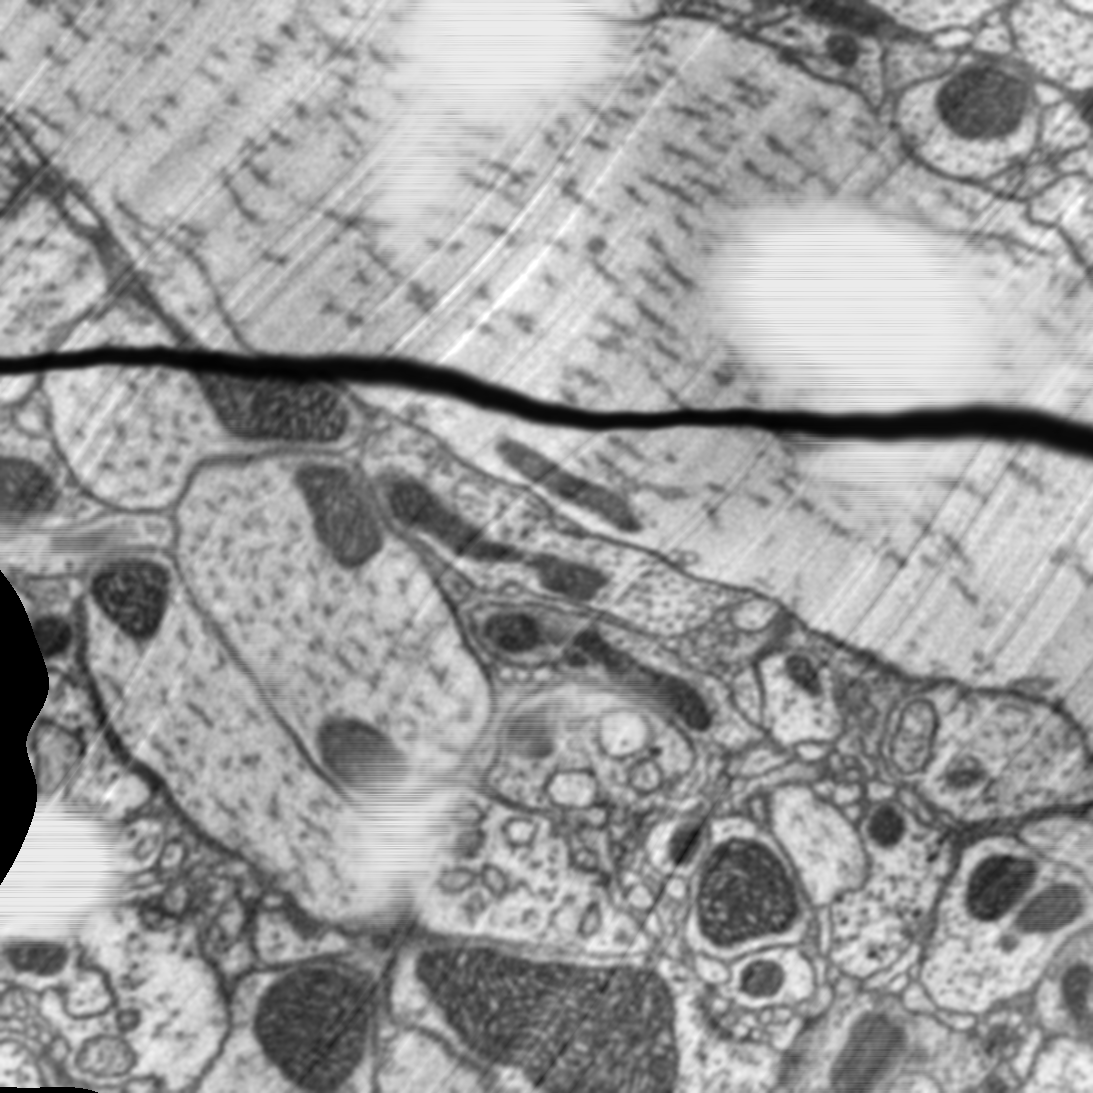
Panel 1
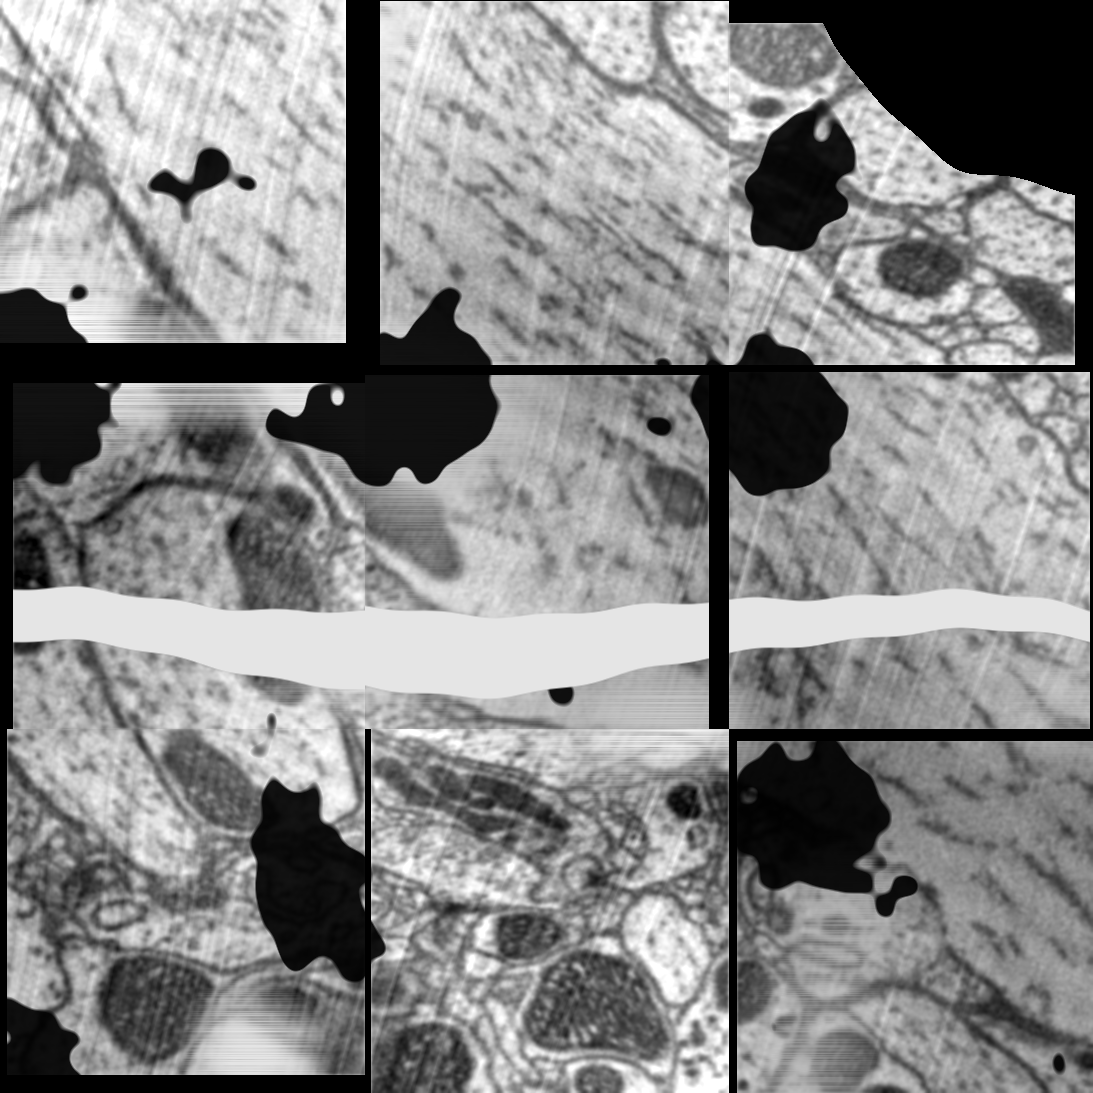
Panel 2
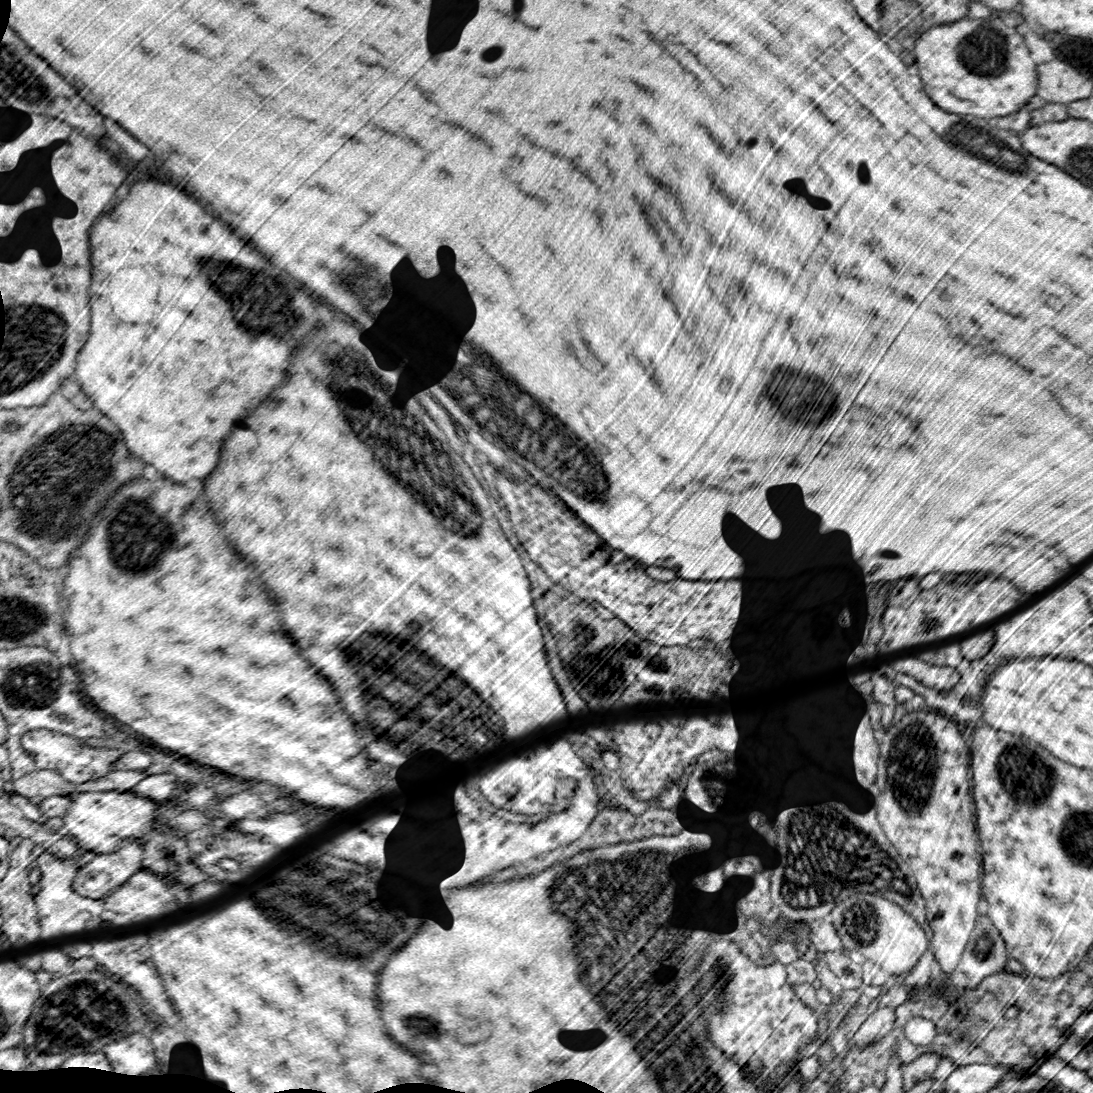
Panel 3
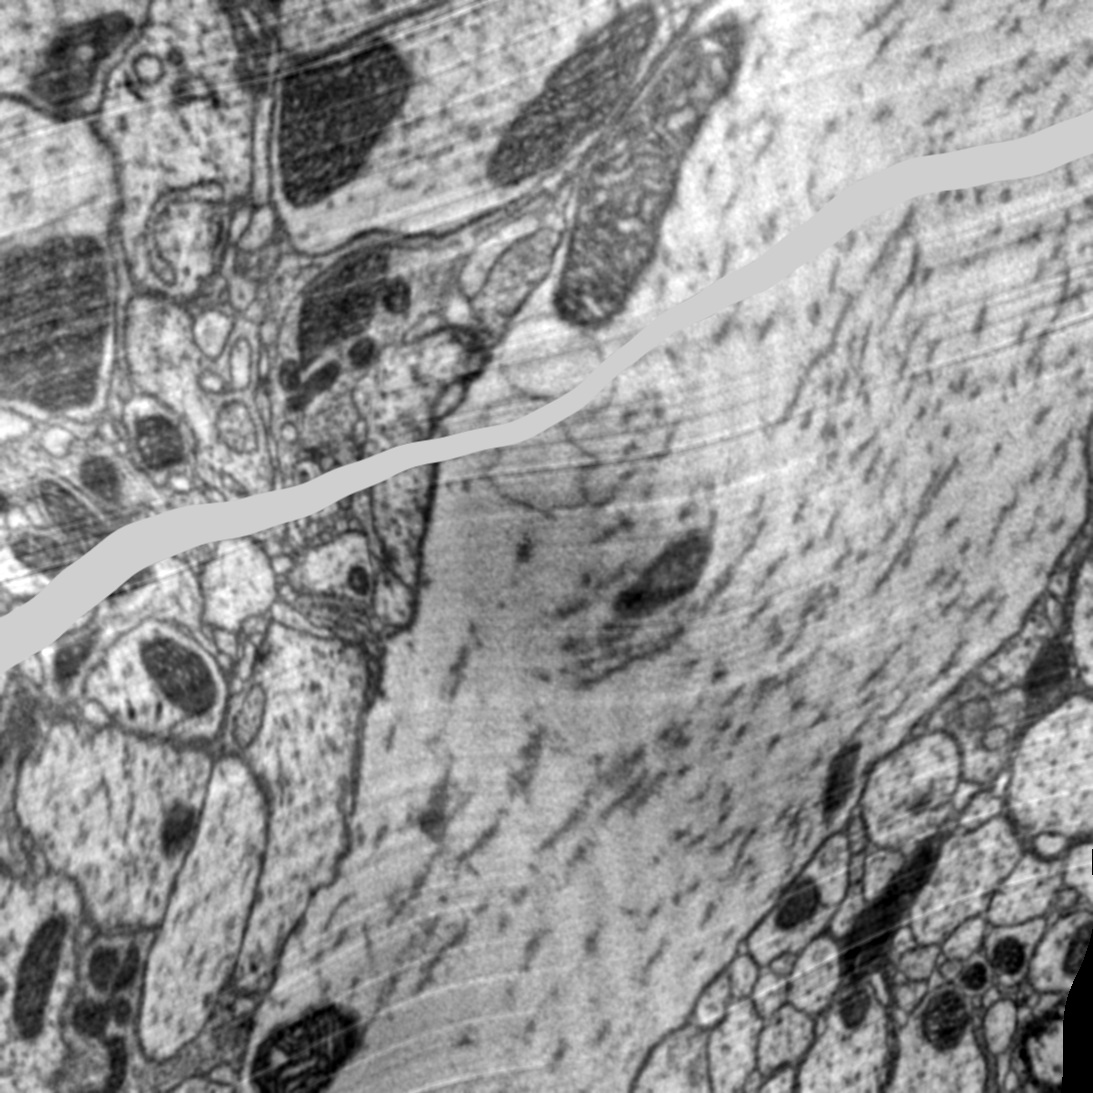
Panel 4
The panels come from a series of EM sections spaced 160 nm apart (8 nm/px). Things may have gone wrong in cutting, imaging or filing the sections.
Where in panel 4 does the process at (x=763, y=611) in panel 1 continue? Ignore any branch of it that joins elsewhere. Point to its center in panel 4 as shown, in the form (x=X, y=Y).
(x=392, y=604)

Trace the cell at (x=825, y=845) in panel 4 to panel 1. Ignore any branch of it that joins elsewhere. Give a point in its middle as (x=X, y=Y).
(x=1072, y=202)

